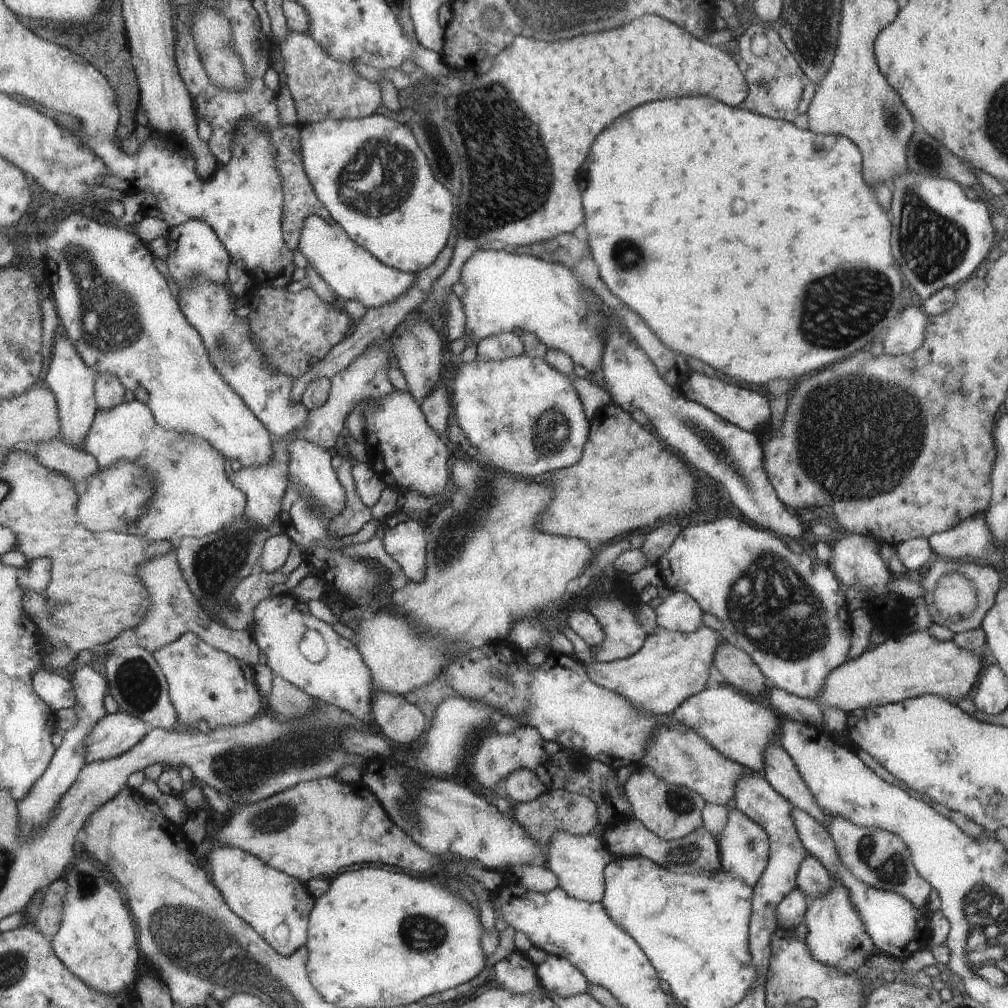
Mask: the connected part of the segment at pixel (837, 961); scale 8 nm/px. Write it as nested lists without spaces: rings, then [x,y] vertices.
[[[831,876],[833,887],[827,895],[818,897],[808,903],[803,923],[807,928],[804,940],[812,958],[825,967],[835,968],[841,973],[854,973],[864,965],[874,954],[875,944],[865,931],[864,923],[856,914],[848,891],[839,881]]]

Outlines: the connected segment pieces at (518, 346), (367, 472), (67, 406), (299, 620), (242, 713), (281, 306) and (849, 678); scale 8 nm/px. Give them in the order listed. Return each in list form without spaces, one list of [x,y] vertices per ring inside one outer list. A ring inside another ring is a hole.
[[[500,333],[478,343],[477,358],[485,361],[501,361],[510,357],[519,357],[524,354],[524,345],[521,334]]]
[[[354,462],[351,475],[360,500],[368,508],[372,508],[380,500],[382,490],[386,488],[387,484],[375,473],[370,464]]]
[[[60,330],[55,334],[50,354],[48,372],[45,372],[43,380],[52,394],[56,397],[58,412],[58,434],[64,438],[64,442],[80,447],[84,435],[93,423],[96,411],[99,409],[95,399],[95,372],[84,364],[77,350],[68,340],[65,333]]]
[[[292,594],[273,596],[271,599],[262,601],[254,611],[254,624],[251,629],[251,636],[262,654],[266,656],[266,665],[272,669],[275,675],[281,676],[284,680],[291,682],[294,686],[301,688],[315,699],[338,707],[341,711],[349,712],[358,720],[370,723],[373,720],[371,710],[371,697],[373,696],[372,677],[369,668],[359,653],[357,646],[350,640],[338,635],[332,625],[314,617],[308,610],[308,605],[304,601],[299,601]],[[306,630],[317,631],[322,635],[327,646],[327,653],[320,662],[308,661],[300,652],[298,643]]]
[[[192,631],[154,651],[153,657],[166,677],[178,724],[194,730],[204,720],[210,729],[235,727],[258,715],[261,696],[251,673],[241,668],[233,656],[199,639]]]
[[[254,284],[248,290],[248,296],[247,306],[250,312],[246,319],[249,320],[253,339],[259,342],[261,351],[267,356],[267,363],[293,379],[307,373],[333,346],[342,342],[350,330],[350,322],[353,321],[346,312],[335,310],[332,304],[324,302],[307,285],[300,292],[293,293],[279,287]]]
[[[928,631],[892,634],[874,650],[866,650],[859,657],[850,659],[829,672],[824,679],[823,689],[817,694],[815,701],[822,710],[824,708],[837,708],[849,713],[854,709],[879,707],[926,695],[942,697],[950,694],[952,698],[964,699],[968,697],[968,692],[974,688],[974,682],[978,680],[978,672],[985,664],[986,658],[986,656],[962,650],[953,641],[937,642]]]

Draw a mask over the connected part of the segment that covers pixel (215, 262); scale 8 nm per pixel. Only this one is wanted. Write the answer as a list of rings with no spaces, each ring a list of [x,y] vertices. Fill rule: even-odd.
[[[190,219],[170,228],[167,236],[167,257],[165,262],[169,273],[179,288],[187,289],[189,282],[198,275],[213,283],[224,285],[227,282],[227,270],[230,256],[209,224],[198,219]]]

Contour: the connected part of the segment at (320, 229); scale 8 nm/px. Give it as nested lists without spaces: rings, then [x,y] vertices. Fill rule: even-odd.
[[[310,215],[304,221],[298,249],[335,294],[349,301],[358,300],[366,308],[395,301],[412,286],[415,279],[415,274],[403,273],[382,264],[371,252],[356,244],[336,222],[330,224],[316,215]]]

